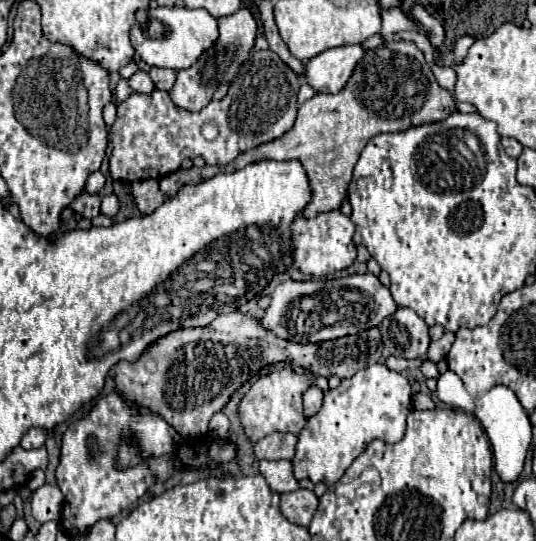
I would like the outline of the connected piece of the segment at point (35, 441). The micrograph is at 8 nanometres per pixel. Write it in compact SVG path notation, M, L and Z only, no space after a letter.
M31 428L23 438L21 438L21 448L25 450L33 450L33 448L41 448L45 446L47 440L47 432L43 428Z

